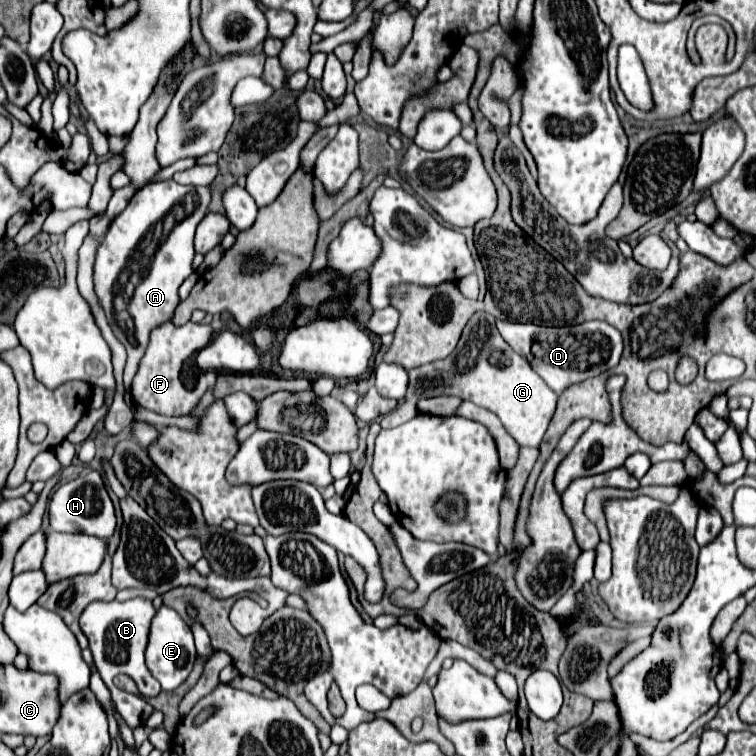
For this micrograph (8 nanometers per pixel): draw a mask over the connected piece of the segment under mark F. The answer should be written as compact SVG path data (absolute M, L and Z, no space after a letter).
M164 323L162 327L156 327L150 333L150 345L146 349L146 355L140 361L138 373L132 381L132 397L146 409L152 409L160 415L168 417L178 417L190 413L204 391L214 387L216 373L202 373L196 379L194 387L184 387L182 383L182 365L186 359L194 357L202 347L206 347L212 339L212 329L210 325L196 325L196 323L186 323L184 327L174 327L172 323Z

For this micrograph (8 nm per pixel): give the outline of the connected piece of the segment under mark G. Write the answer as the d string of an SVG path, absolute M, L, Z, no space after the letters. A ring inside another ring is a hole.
M478 311L470 317L458 341L458 347L446 359L432 361L428 365L420 365L408 371L408 391L402 405L402 415L400 415L400 407L398 407L398 417L396 417L396 409L384 415L380 419L382 429L392 429L412 419L412 415L406 413L414 413L414 405L418 399L420 399L418 411L432 413L432 415L456 413L462 399L472 401L474 405L492 411L502 421L504 429L516 439L516 443L528 445L528 447L520 447L520 459L516 461L514 469L506 471L504 497L500 503L500 519L504 515L516 515L526 477L538 457L538 449L530 449L530 447L540 445L546 427L554 415L558 395L552 389L548 389L548 385L532 371L532 367L526 363L524 357L520 357L516 351L512 351L512 347L508 347L508 343L496 331L496 319L490 313ZM438 395L456 395L456 397L438 397Z

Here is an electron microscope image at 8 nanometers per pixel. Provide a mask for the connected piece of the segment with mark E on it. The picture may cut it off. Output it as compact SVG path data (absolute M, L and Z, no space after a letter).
M162 605L156 611L152 619L152 627L150 627L150 639L146 647L148 671L160 681L164 691L174 691L190 675L194 659L196 659L196 647L194 647L194 637L192 637L190 627L182 621L182 617L174 609Z

